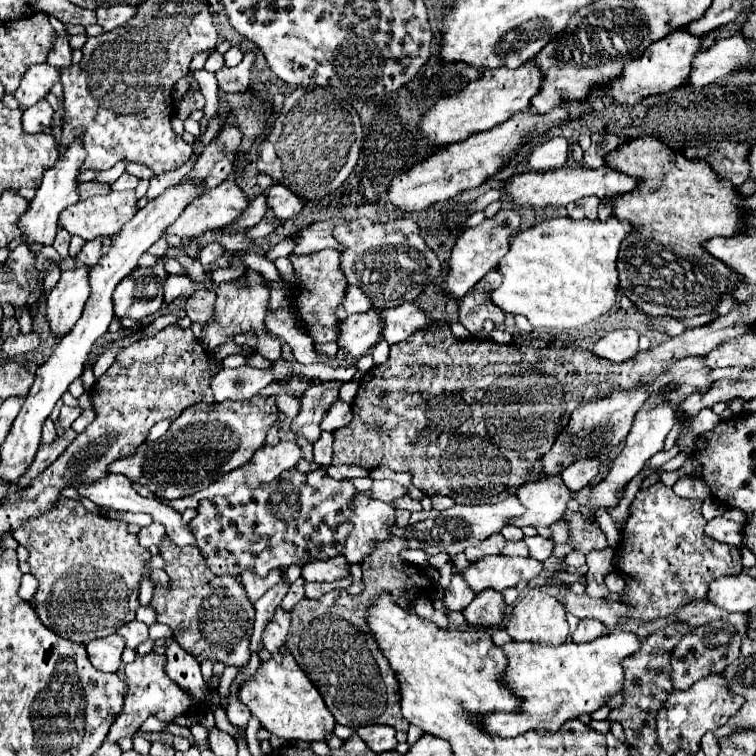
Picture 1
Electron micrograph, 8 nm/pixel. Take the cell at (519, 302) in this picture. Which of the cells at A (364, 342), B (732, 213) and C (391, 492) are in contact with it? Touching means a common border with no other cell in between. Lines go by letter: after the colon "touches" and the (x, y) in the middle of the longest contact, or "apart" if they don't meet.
A: apart
B: touches (621, 240)
C: apart

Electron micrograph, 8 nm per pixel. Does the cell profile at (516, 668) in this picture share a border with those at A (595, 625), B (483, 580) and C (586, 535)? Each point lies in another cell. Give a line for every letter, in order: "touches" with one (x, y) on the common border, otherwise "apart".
A: touches (588, 641)
B: apart
C: apart

